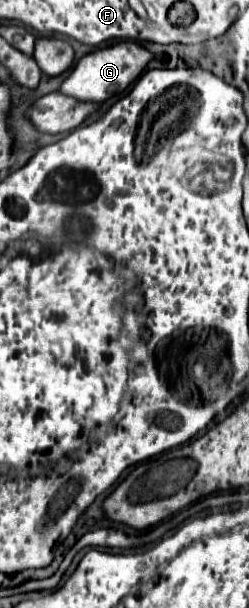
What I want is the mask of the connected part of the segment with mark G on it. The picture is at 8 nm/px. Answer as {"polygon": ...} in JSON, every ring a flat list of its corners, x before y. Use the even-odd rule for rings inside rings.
{"polygon":[[120,41,116,45,96,49,88,55,84,55,76,63,76,69,62,83,60,91,76,97,78,101,106,101,112,95,122,93,144,71,144,67,150,61,152,61,152,53,148,49,144,49,142,45,138,45,134,41]]}

